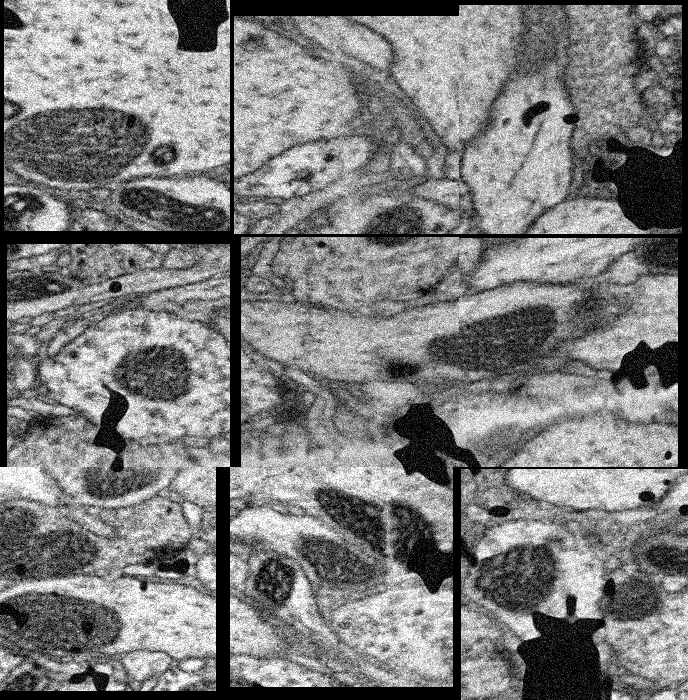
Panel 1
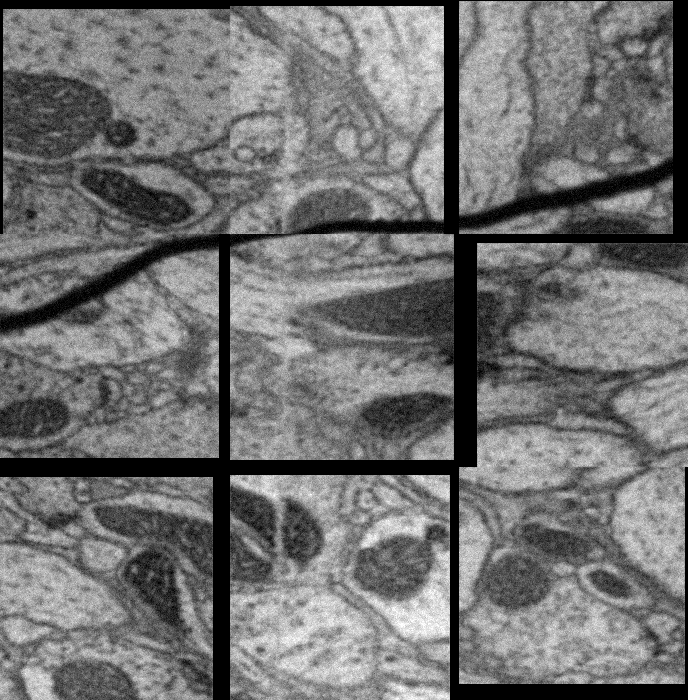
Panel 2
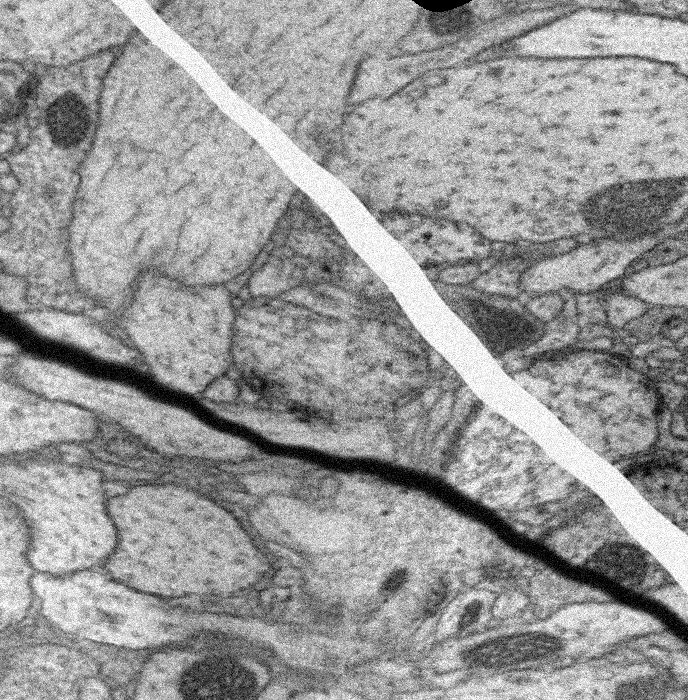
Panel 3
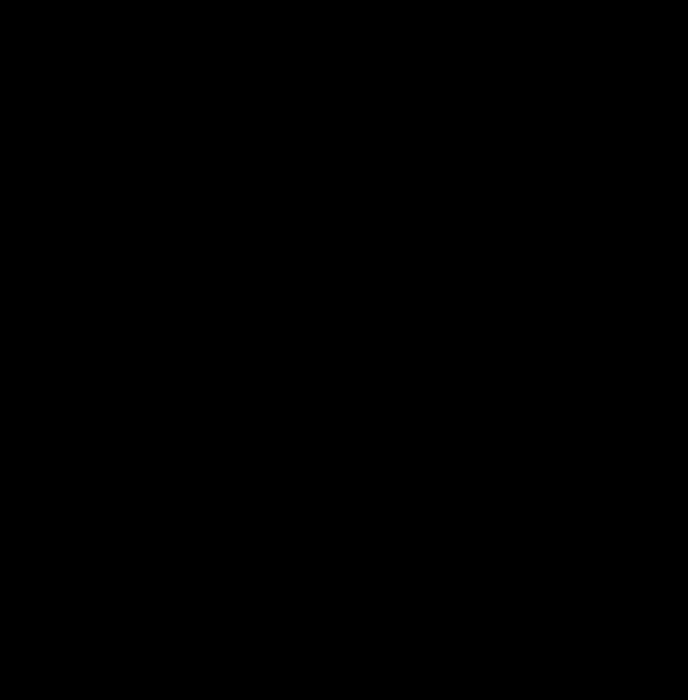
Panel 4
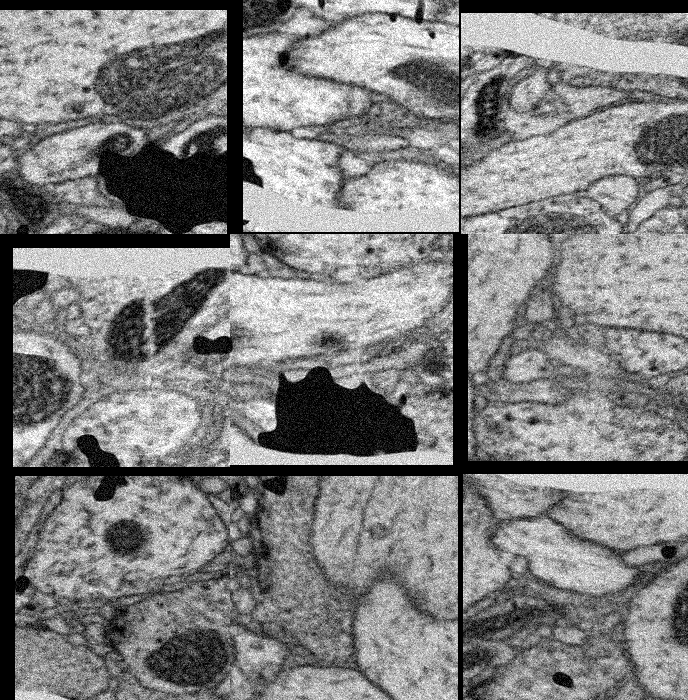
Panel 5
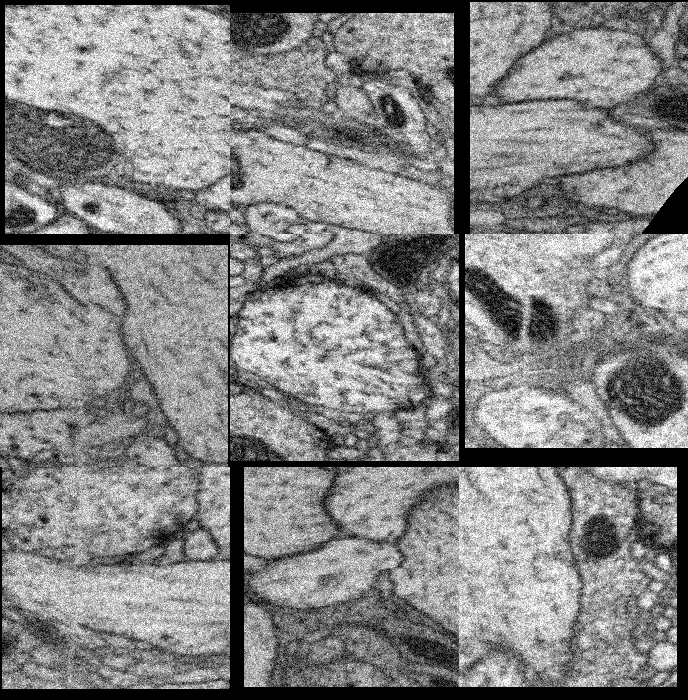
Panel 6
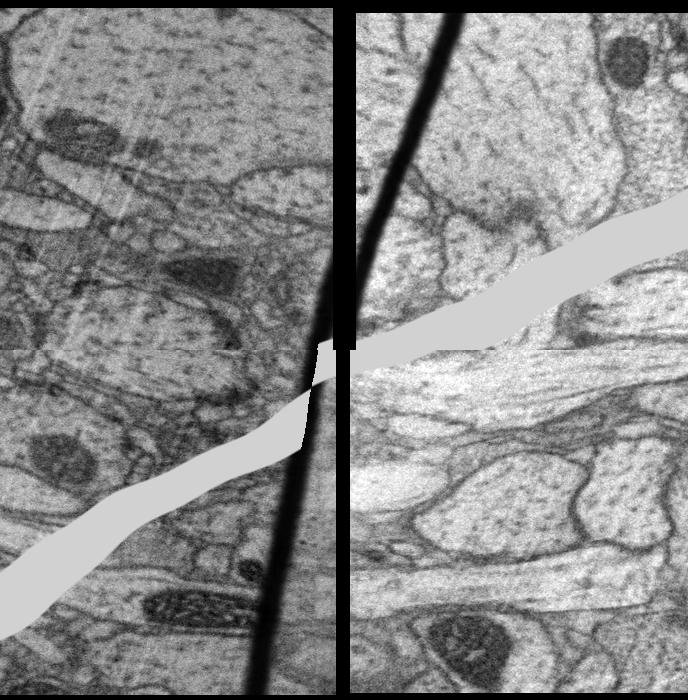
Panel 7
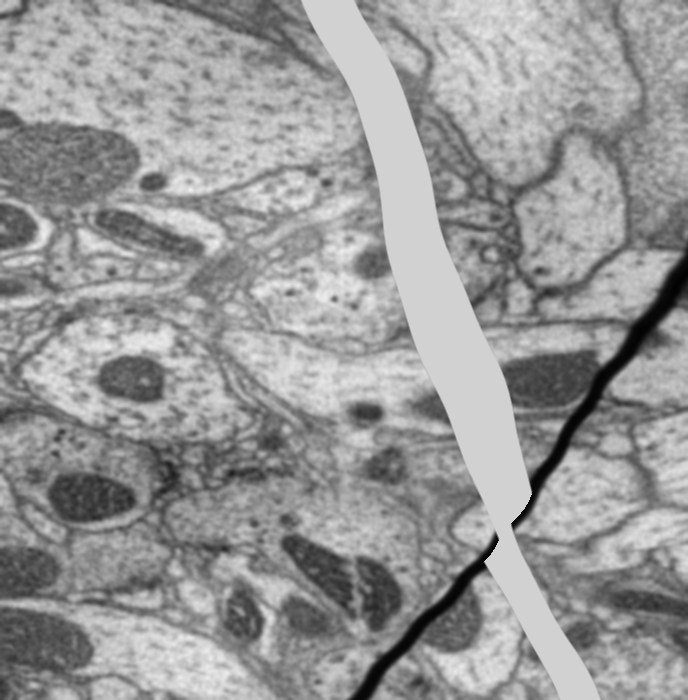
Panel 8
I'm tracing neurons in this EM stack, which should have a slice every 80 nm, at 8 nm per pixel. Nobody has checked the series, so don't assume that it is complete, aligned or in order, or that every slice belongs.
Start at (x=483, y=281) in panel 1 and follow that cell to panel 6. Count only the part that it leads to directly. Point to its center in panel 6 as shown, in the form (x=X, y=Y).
(x=604, y=69)

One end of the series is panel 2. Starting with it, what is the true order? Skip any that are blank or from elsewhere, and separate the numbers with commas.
2, 1, 8, 5, 6, 3, 7

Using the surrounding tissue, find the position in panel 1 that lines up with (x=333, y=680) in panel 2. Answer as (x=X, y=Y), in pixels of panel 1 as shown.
(x=465, y=689)

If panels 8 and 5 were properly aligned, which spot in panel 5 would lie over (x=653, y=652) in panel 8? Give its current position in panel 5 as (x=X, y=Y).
(x=530, y=663)

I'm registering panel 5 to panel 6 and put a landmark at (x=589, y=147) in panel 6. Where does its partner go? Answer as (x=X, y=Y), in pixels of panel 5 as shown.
(x=330, y=59)

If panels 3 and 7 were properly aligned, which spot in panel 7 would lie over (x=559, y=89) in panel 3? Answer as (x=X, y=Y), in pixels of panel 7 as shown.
(x=159, y=25)

